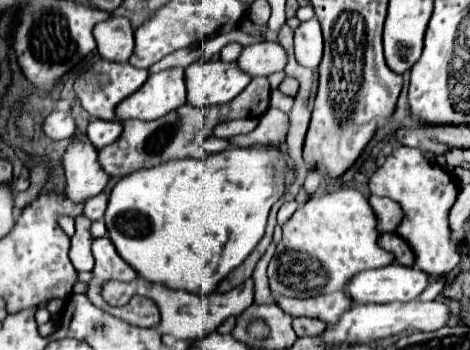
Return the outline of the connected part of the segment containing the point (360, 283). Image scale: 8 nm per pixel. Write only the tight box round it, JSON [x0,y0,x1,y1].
[346,264,428,304]

